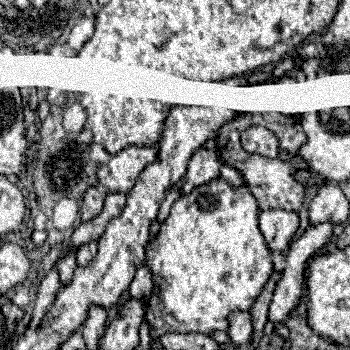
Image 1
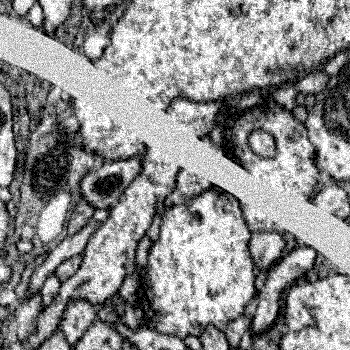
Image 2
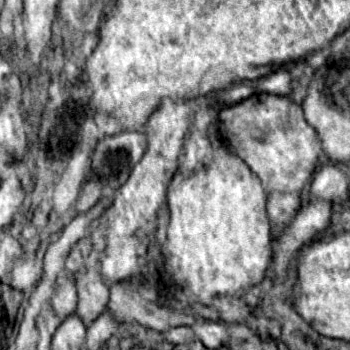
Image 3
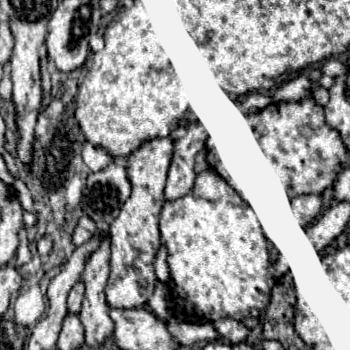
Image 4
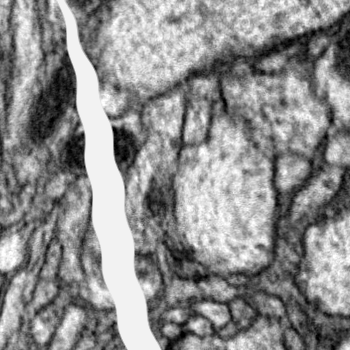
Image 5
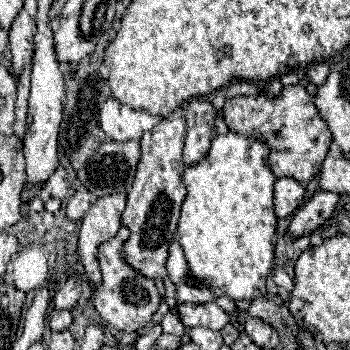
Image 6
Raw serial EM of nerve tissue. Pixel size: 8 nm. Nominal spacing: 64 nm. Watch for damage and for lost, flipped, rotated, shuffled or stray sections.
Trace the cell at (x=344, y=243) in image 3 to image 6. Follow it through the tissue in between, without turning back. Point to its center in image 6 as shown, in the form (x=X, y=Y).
(x=344, y=293)

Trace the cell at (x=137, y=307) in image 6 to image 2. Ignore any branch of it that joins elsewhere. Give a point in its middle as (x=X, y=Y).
(x=148, y=342)

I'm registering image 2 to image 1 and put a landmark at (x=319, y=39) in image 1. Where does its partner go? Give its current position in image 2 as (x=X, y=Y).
(x=332, y=67)

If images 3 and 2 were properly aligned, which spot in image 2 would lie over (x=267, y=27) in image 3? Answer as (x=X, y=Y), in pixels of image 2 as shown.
(x=284, y=30)

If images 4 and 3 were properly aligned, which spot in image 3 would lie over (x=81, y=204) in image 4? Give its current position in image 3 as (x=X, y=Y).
(x=86, y=170)

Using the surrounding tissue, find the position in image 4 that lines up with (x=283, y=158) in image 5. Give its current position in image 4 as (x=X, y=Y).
(x=297, y=188)

